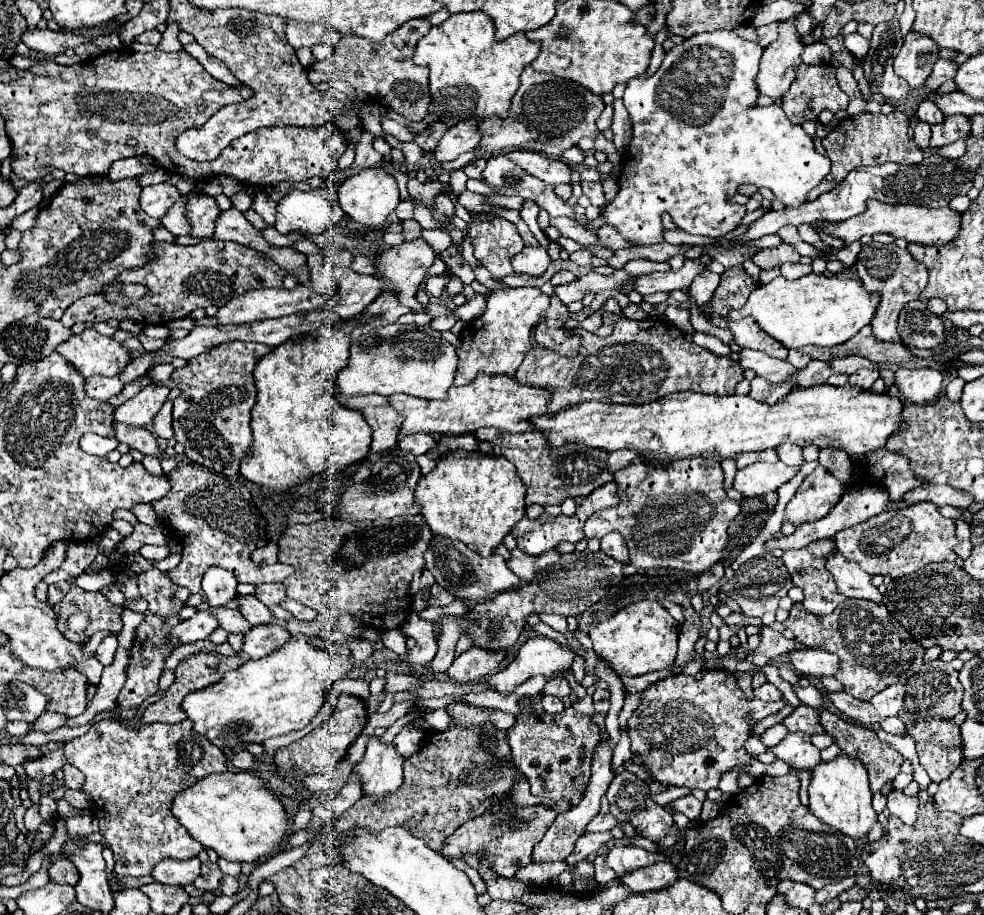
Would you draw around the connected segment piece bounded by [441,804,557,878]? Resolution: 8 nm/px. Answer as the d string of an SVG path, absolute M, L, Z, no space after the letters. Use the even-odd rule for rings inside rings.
M503 806L499 812L485 812L465 826L457 828L453 838L445 842L441 854L443 856L457 856L461 858L465 850L471 850L475 856L485 854L491 862L491 866L497 870L497 874L505 878L513 878L515 872L523 866L529 866L533 862L533 846L545 836L545 830L553 824L557 814L547 808L547 806L523 806L523 808L513 808L513 806Z

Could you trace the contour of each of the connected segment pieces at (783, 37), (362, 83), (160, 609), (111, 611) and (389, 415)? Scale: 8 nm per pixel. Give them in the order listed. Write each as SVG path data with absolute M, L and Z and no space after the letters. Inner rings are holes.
M795 18L779 22L779 40L765 48L759 74L755 78L759 94L765 94L773 100L779 100L789 84L793 82L793 74L801 64L803 44L799 42L799 34L793 26Z
M415 18L389 32L383 40L367 40L355 34L345 34L325 60L313 62L309 66L309 80L311 84L343 80L353 88L367 92L371 100L383 104L385 108L393 108L411 122L421 122L429 114L431 104L429 70L413 62L413 52L419 38L425 36L431 26L433 24L429 22L429 18Z
M151 568L143 574L139 574L139 592L141 596L149 602L149 610L145 612L145 622L135 630L135 638L133 638L133 646L129 648L129 670L127 670L127 682L125 688L119 694L119 708L121 710L129 710L129 708L137 708L141 706L141 702L149 696L153 696L157 692L157 684L159 684L159 676L165 664L165 650L161 650L161 642L165 642L165 638L169 636L169 630L173 630L173 626L179 620L179 612L183 608L183 602L187 600L187 596L191 594L187 588L177 586L175 582L169 580L169 576L157 568Z
M73 578L69 582L71 582L71 588L65 594L65 598L59 602L59 618L57 618L59 620L57 628L65 634L65 638L79 644L91 638L99 630L109 630L112 635L117 636L123 629L121 619L123 610L107 602L107 598L101 592L81 590L79 586L73 584ZM79 612L89 614L89 626L81 633L73 632L73 638L71 638L71 630L67 628L67 618Z
M337 390L337 399L343 405L363 412L366 422L372 428L371 452L385 454L387 450L397 448L399 428L403 424L403 416L393 410L389 398L379 394L345 396Z

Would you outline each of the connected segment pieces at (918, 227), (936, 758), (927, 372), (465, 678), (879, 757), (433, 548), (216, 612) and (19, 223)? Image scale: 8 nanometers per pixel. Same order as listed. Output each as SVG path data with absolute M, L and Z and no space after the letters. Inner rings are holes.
M869 202L867 210L859 216L853 216L845 222L839 222L839 224L825 224L823 230L825 234L833 234L837 238L843 238L845 244L851 244L855 240L859 240L861 236L869 234L879 234L879 232L885 232L885 234L891 234L895 238L905 238L909 242L919 242L919 244L945 244L945 242L951 242L957 232L961 228L961 212L945 206L945 208L927 208L927 206L913 206L913 204L897 204L897 206L889 206L889 204L883 204L883 202Z
M901 710L897 716L901 716L901 722L905 724L905 736L915 734L915 746L919 754L919 764L923 770L929 774L933 782L941 782L949 778L949 774L963 762L963 740L961 740L961 730L957 724L953 724L949 718L937 718L937 716L919 716L919 714L909 714L907 710ZM915 720L917 724L909 724ZM909 726L915 726L913 730Z
M899 368L895 372L895 386L907 402L933 402L941 392L943 374L933 368Z
M471 648L457 656L453 664L449 666L447 674L451 680L459 684L467 682L479 682L487 674L493 674L501 660L505 658L507 650L481 650L481 648Z
M817 708L817 710L819 710L819 722L821 722L821 726L825 728L827 734L831 734L835 738L835 742L839 744L839 748L845 754L849 754L849 756L853 756L853 758L857 758L857 760L861 760L865 764L865 768L869 772L869 782L871 782L871 790L873 792L879 792L881 786L887 780L893 780L901 772L901 764L905 762L905 758L895 748L891 748L889 744L881 742L873 730L863 728L863 726L855 726L851 722L845 722L841 716L837 716L837 714L833 714L833 712L825 710L825 708Z
M433 536L429 542L429 548L425 552L425 568L435 576L435 582L451 592L455 598L465 598L465 600L475 600L481 602L485 598L491 598L493 594L505 592L505 590L515 590L521 580L505 566L503 556L491 554L491 556L481 556L475 550L471 550L467 544L459 540L451 540L445 536Z
M217 606L217 608L209 608L209 612L217 618L219 626L227 632L243 632L245 634L249 630L249 622L245 622L245 618L241 618L239 610Z
M37 207L31 208L24 212L23 214L16 216L15 219L15 229L24 232L32 228L35 223L39 213L39 209Z

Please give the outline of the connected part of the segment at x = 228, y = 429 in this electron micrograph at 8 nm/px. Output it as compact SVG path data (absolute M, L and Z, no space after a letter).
M225 342L221 346L213 346L211 350L199 354L197 358L189 360L185 368L177 368L173 372L173 380L179 384L181 394L173 400L173 432L175 440L185 446L185 458L193 464L201 464L211 468L223 476L237 476L239 474L239 460L245 456L247 448L251 446L251 408L255 404L255 382L253 382L253 368L261 356L265 356L271 346L255 344L255 342Z

